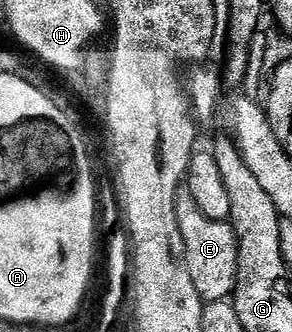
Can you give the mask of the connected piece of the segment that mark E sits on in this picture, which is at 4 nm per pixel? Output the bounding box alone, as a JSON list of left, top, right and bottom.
[176,189,238,303]

